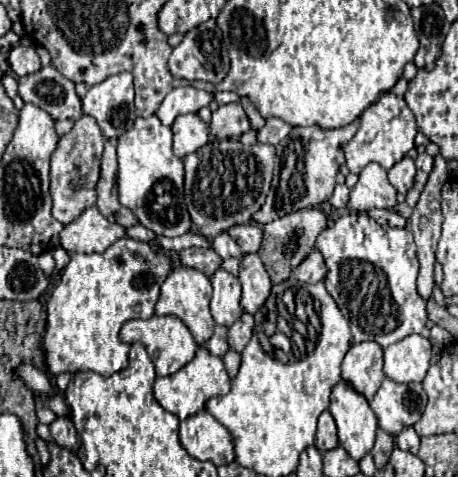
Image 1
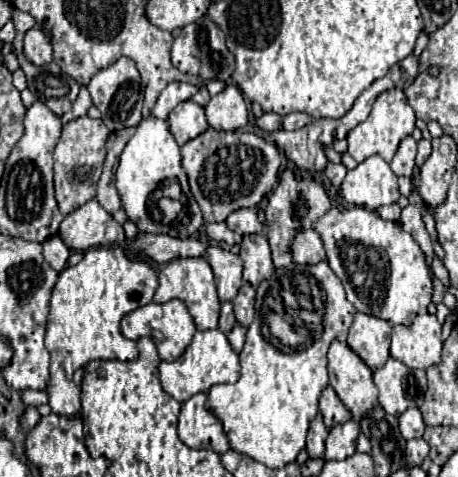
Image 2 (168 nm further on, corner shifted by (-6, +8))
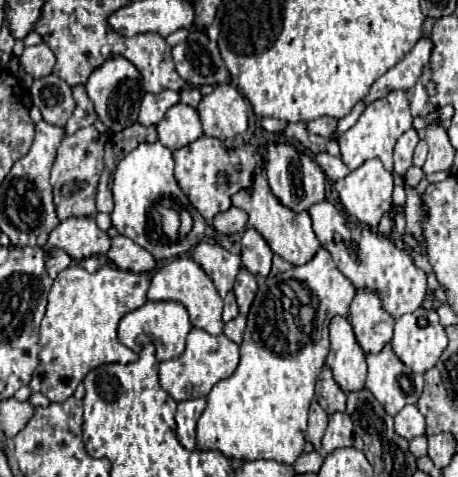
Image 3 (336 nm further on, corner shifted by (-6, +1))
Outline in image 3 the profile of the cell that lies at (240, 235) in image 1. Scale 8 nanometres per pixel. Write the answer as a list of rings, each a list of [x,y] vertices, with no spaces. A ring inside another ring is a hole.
[[[230,207],[230,211],[224,211],[222,215],[216,215],[212,225],[218,233],[224,233],[224,235],[244,233],[246,227],[248,227],[248,215],[246,215],[246,211],[238,209],[238,207]]]

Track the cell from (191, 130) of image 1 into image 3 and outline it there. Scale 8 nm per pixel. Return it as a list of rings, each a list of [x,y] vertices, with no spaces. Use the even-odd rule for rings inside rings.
[[[184,103],[170,107],[164,119],[156,125],[156,129],[160,143],[170,147],[172,151],[186,147],[204,135],[198,111]]]

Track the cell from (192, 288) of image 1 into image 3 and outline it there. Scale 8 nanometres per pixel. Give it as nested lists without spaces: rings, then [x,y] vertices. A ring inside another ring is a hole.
[[[178,257],[166,263],[162,269],[156,271],[152,277],[152,285],[148,291],[150,301],[178,301],[188,309],[190,321],[196,329],[204,329],[210,335],[222,333],[222,299],[212,283],[212,279],[204,273],[204,269],[192,261],[192,257]]]

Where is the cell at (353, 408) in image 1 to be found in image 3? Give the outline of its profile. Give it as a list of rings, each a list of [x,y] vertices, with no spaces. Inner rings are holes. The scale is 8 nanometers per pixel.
[[[334,317],[330,321],[330,353],[326,365],[344,393],[362,391],[366,383],[366,355],[358,347],[348,319]]]

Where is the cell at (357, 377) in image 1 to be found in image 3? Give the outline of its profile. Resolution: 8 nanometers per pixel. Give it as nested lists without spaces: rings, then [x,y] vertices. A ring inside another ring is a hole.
[[[356,291],[350,305],[350,323],[364,353],[380,353],[392,339],[394,319],[382,311],[382,303],[372,291]]]

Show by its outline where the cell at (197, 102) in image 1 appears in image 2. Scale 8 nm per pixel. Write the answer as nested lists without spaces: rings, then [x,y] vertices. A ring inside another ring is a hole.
[[[170,82],[170,84],[162,90],[162,94],[158,96],[158,100],[156,100],[154,108],[152,108],[152,116],[166,120],[168,114],[170,114],[170,110],[172,110],[178,102],[184,102],[184,100],[192,98],[192,96],[196,94],[196,90],[198,90],[198,88],[192,86],[192,84]]]

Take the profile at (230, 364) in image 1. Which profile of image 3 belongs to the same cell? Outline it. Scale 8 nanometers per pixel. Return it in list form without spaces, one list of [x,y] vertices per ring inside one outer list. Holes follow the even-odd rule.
[[[238,315],[236,319],[232,319],[230,323],[224,325],[224,335],[226,335],[230,341],[234,341],[236,345],[242,345],[244,329],[246,329],[246,317]]]

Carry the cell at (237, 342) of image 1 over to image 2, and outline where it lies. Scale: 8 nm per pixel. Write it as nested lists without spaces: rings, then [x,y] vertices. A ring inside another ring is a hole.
[[[244,282],[240,292],[236,294],[236,298],[232,300],[234,302],[236,320],[240,324],[244,324],[244,326],[252,324],[252,318],[254,318],[254,296],[256,296],[256,288],[250,282]]]

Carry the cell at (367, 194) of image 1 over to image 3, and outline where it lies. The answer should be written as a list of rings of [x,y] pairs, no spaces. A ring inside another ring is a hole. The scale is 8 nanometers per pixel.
[[[368,159],[362,167],[354,169],[348,177],[336,181],[334,187],[340,195],[340,203],[348,211],[348,215],[352,215],[354,219],[358,219],[360,223],[364,223],[368,227],[376,227],[380,223],[380,217],[392,207],[394,181],[392,181],[392,173],[384,169],[380,159]]]

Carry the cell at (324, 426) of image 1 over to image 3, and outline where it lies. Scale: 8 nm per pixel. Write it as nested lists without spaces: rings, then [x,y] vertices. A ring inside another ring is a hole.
[[[328,367],[322,369],[322,375],[316,383],[316,401],[328,415],[346,413],[346,395],[332,379],[332,373]]]

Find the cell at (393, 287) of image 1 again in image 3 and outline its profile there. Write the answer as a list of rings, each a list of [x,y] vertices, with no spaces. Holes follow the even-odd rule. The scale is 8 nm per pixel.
[[[322,201],[316,203],[310,211],[314,233],[320,241],[320,245],[330,251],[336,269],[346,275],[354,289],[370,289],[382,299],[384,311],[388,311],[394,319],[414,313],[422,307],[422,301],[426,299],[428,285],[426,285],[426,273],[418,269],[410,257],[410,253],[402,247],[398,247],[390,235],[382,235],[368,225],[356,223],[346,219],[332,203]]]

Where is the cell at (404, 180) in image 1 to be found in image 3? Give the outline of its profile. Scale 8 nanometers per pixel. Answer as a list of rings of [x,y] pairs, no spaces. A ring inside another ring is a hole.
[[[414,129],[406,131],[406,135],[402,135],[396,143],[396,149],[394,149],[394,175],[398,177],[404,177],[406,171],[412,167],[412,153],[416,149],[416,143],[418,143],[418,135]]]

